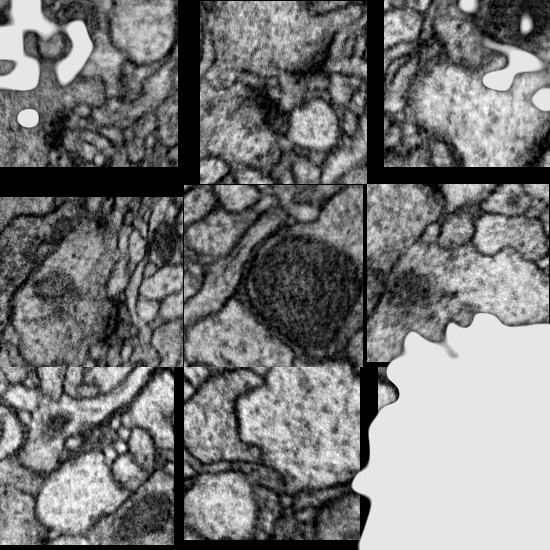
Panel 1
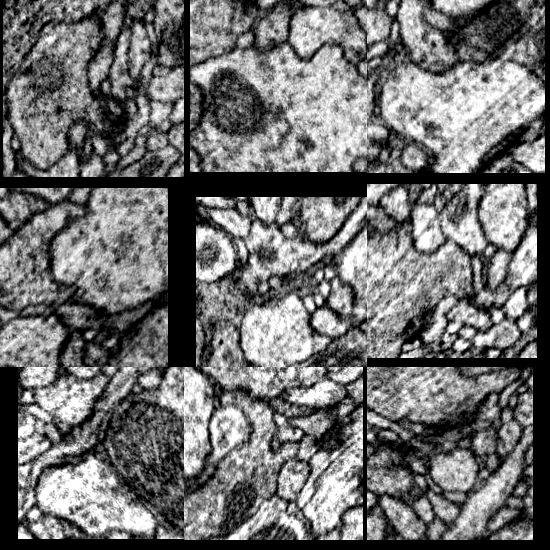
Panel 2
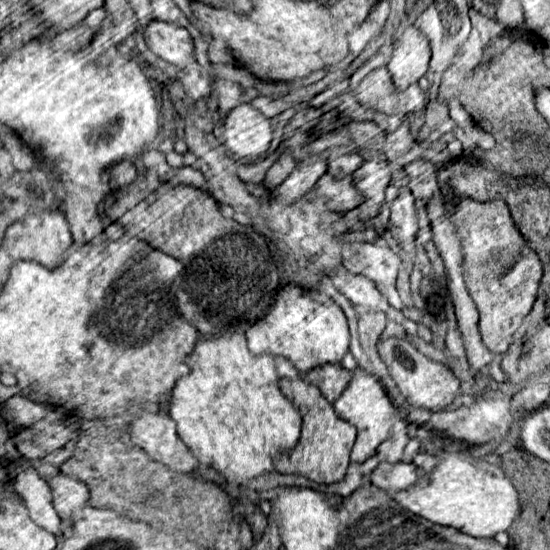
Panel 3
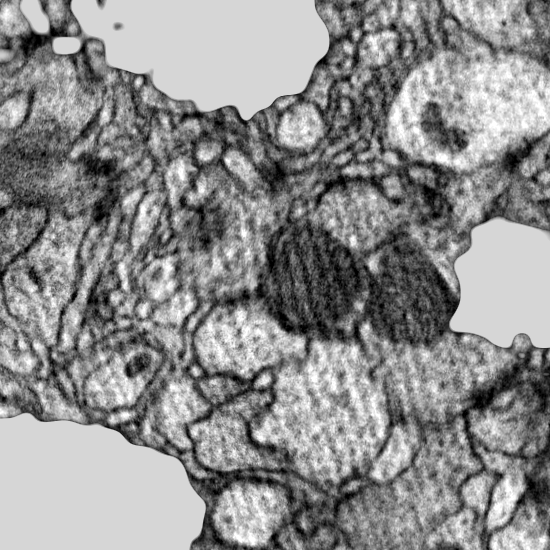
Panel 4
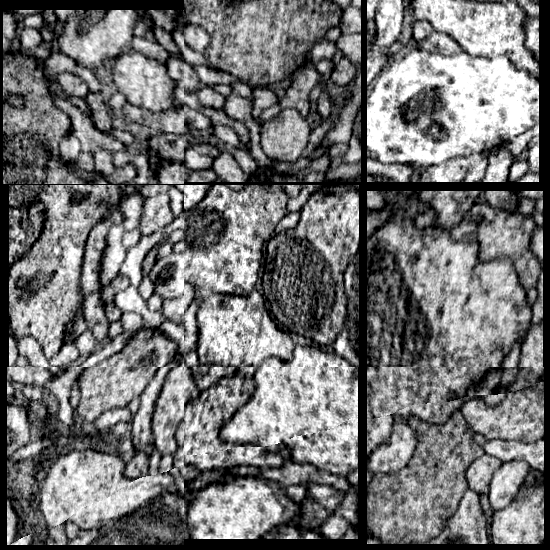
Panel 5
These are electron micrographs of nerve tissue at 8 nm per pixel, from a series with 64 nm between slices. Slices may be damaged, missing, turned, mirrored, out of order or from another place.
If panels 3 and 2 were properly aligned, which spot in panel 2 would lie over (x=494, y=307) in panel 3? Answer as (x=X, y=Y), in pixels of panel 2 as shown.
(x=50, y=125)

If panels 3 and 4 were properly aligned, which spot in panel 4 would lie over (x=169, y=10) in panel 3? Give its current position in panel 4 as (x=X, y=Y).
(x=379, y=17)

